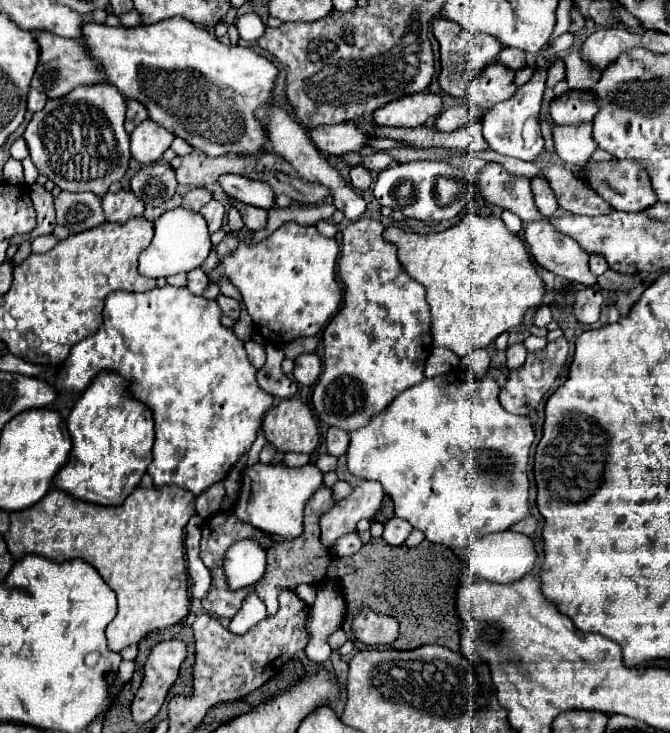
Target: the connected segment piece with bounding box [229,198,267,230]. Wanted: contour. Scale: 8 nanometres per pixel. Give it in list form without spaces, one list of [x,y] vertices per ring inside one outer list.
[[[229,198],[229,204],[235,206],[241,212],[241,218],[243,218],[243,222],[245,222],[245,226],[249,230],[261,230],[261,228],[265,228],[265,224],[267,224],[267,210],[255,208],[255,206],[247,206],[247,204],[231,200],[231,198]]]

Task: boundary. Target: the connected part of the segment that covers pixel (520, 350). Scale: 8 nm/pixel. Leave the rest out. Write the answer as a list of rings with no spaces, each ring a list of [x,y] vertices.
[[[513,344],[507,348],[507,368],[509,370],[517,370],[519,366],[523,366],[523,360],[527,356],[527,350],[523,344]]]

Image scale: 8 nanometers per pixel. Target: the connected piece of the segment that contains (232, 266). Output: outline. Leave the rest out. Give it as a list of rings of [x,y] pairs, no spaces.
[[[287,222],[281,228],[277,228],[269,238],[257,244],[251,242],[251,234],[243,236],[237,248],[231,254],[227,254],[219,262],[219,266],[209,274],[209,282],[219,282],[221,276],[229,278],[231,284],[241,292],[257,334],[261,334],[269,344],[279,346],[301,336],[315,336],[339,310],[343,290],[337,282],[337,256],[339,246],[333,238],[321,236],[315,226],[299,226],[295,222]]]

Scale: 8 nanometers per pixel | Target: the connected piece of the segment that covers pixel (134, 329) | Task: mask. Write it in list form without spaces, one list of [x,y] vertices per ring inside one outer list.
[[[165,284],[163,288],[153,288],[153,290],[143,292],[143,294],[111,292],[107,296],[107,302],[105,302],[105,310],[103,310],[103,320],[105,322],[101,324],[99,332],[95,336],[87,336],[87,340],[83,340],[83,342],[79,342],[75,346],[75,352],[59,366],[59,370],[55,374],[55,386],[57,386],[57,390],[63,390],[67,394],[81,394],[93,382],[93,378],[99,372],[103,372],[103,370],[119,372],[119,376],[123,376],[129,382],[129,392],[133,394],[133,398],[137,398],[139,402],[143,402],[145,406],[149,406],[151,412],[153,412],[153,422],[155,422],[155,448],[153,448],[153,462],[149,464],[147,472],[151,474],[155,488],[163,488],[163,486],[175,484],[175,486],[181,486],[181,488],[189,490],[193,496],[201,496],[209,486],[213,486],[215,482],[221,482],[229,474],[229,470],[237,464],[237,460],[243,454],[249,452],[249,446],[257,438],[257,430],[261,426],[261,420],[263,420],[263,416],[267,414],[267,410],[273,404],[273,396],[269,396],[267,392],[263,392],[259,388],[257,380],[255,380],[257,370],[247,360],[245,342],[241,342],[231,328],[221,326],[219,318],[221,318],[221,308],[219,308],[219,304],[215,300],[207,300],[203,296],[195,296],[187,288],[177,288],[177,286]]]

